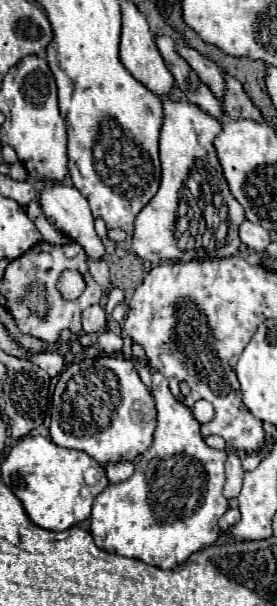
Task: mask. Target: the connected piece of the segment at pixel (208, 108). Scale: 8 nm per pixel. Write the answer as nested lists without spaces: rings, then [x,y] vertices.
[[[156,37],[156,45],[166,61],[166,67],[170,69],[178,89],[188,97],[190,103],[198,105],[206,115],[220,119],[224,117],[224,103],[198,79],[198,75],[192,71],[192,67],[174,51],[174,41],[170,37]]]

